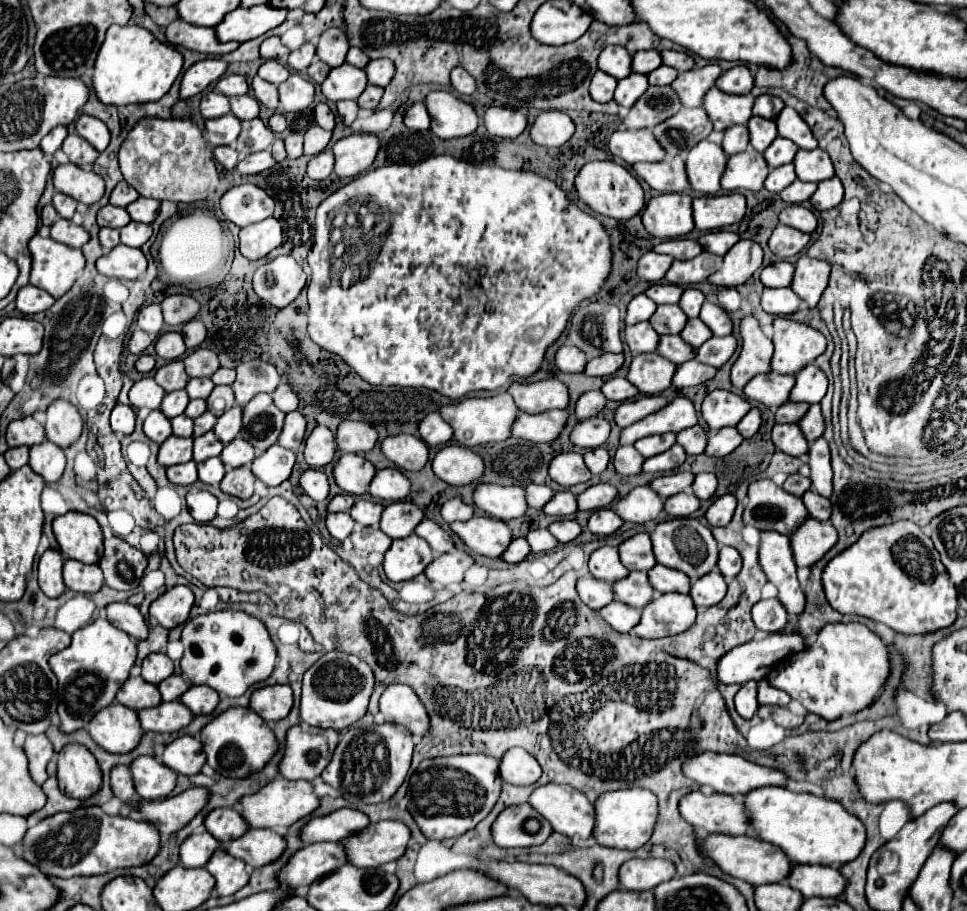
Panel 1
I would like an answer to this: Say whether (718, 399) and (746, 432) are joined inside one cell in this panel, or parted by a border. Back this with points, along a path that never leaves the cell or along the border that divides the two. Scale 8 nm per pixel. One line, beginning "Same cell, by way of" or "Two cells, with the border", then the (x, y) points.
Two cells, with the border (737, 427), (741, 418), (752, 407)

